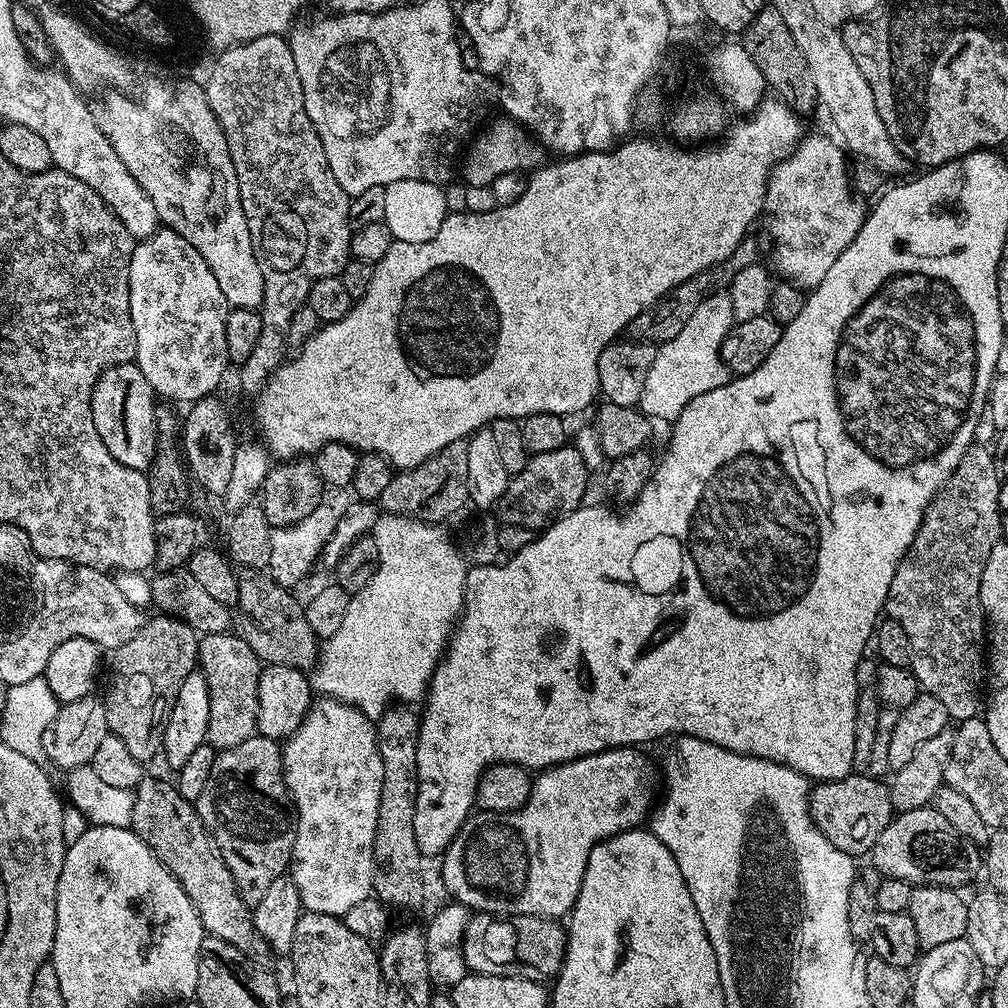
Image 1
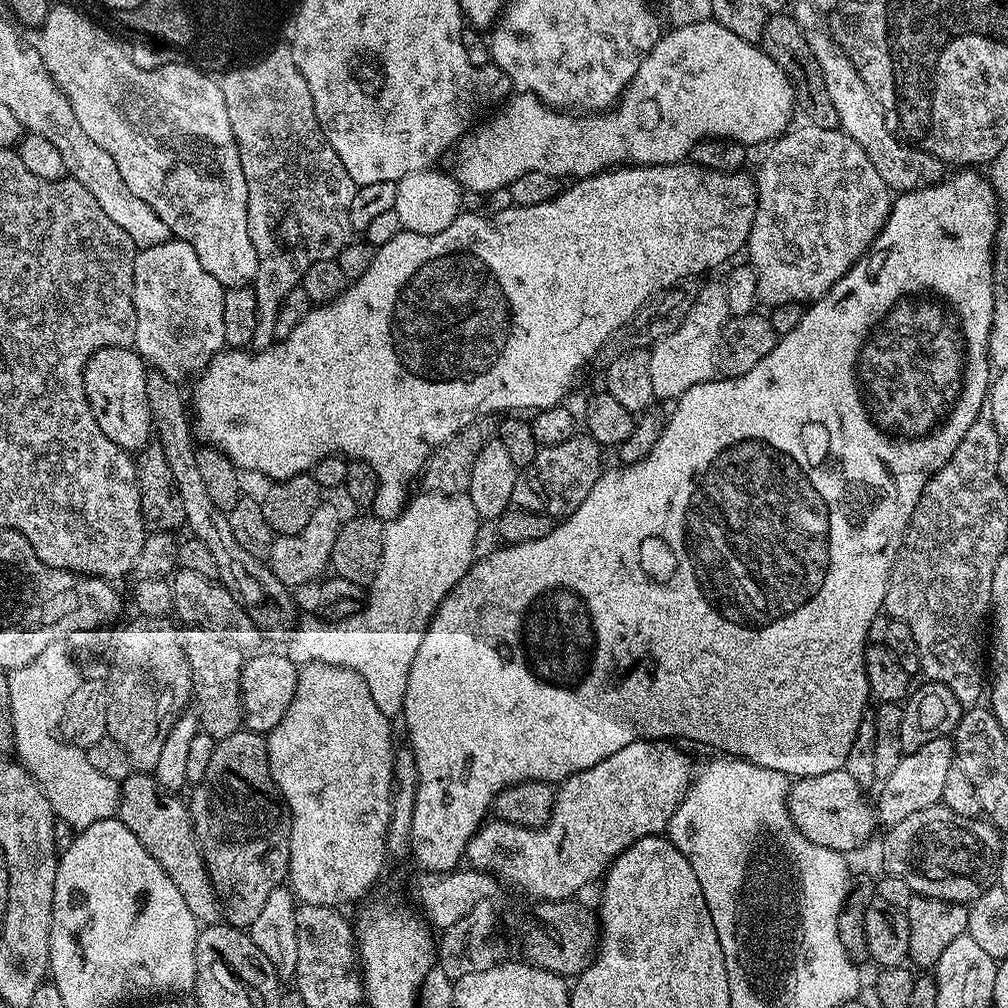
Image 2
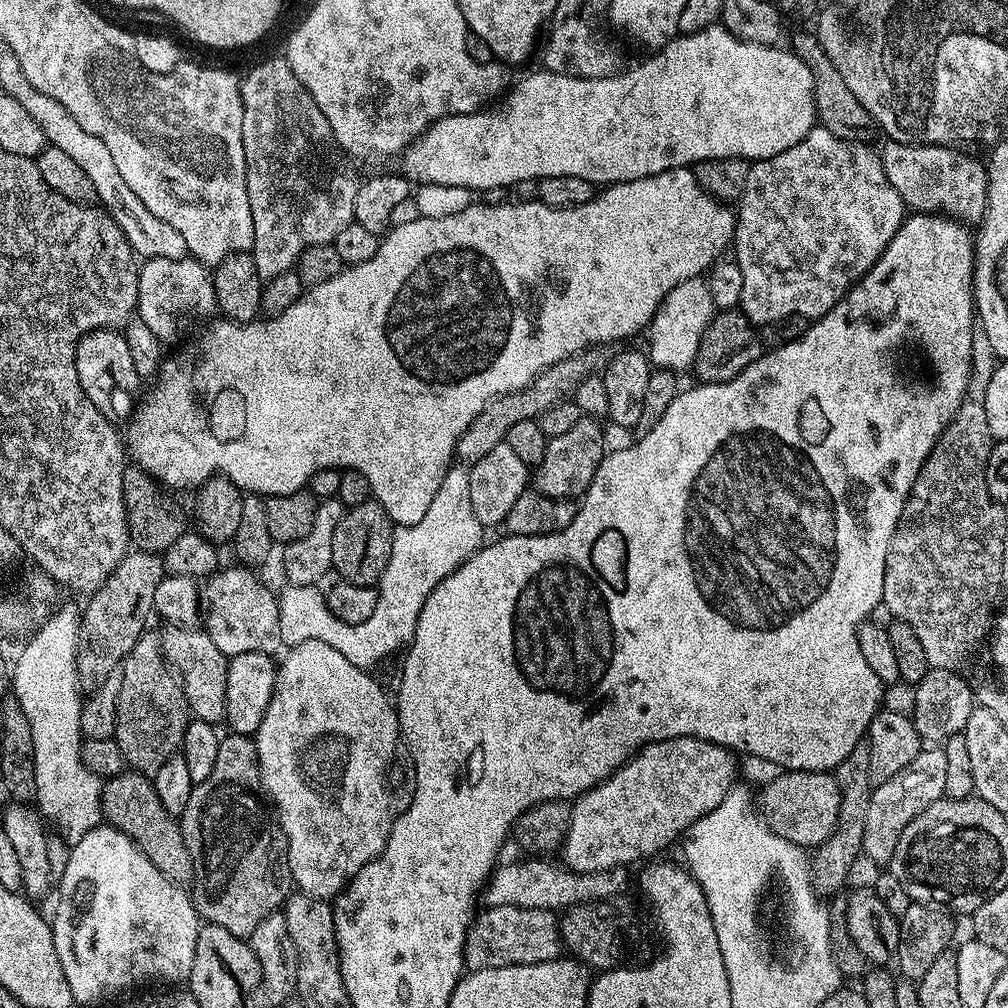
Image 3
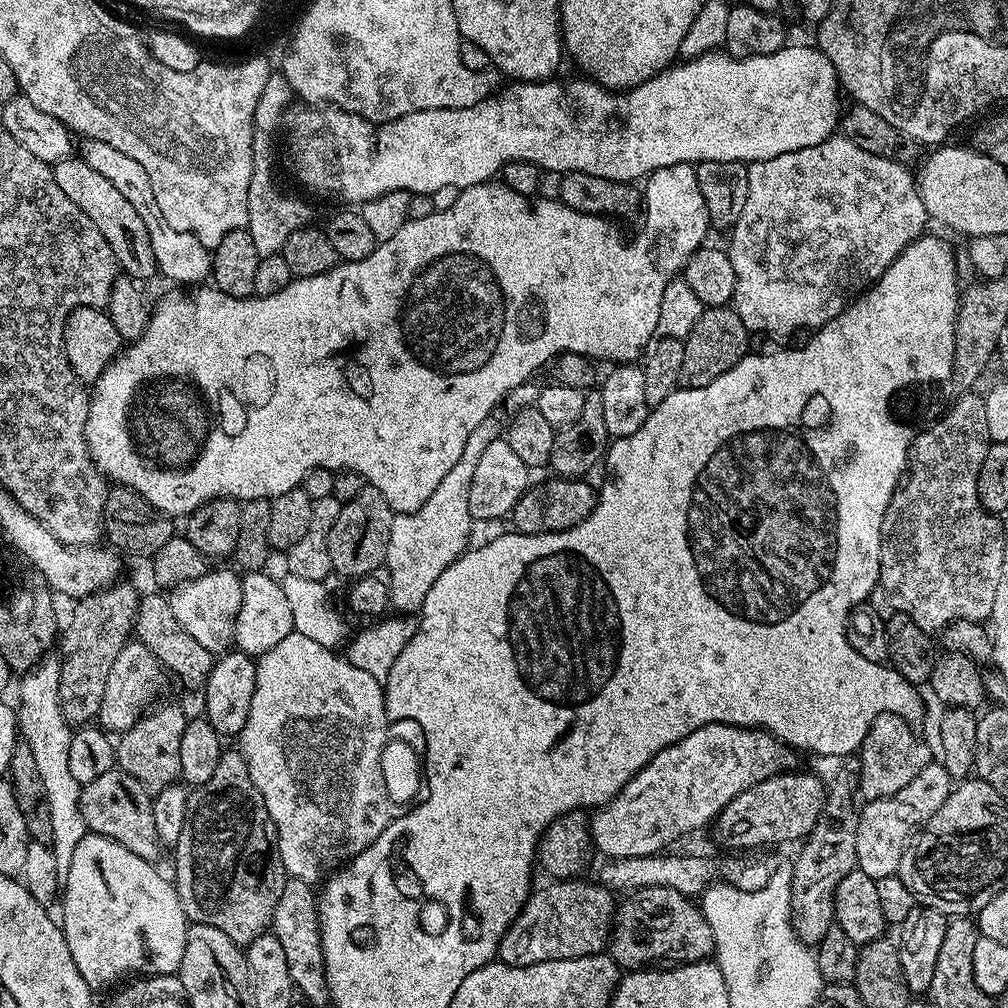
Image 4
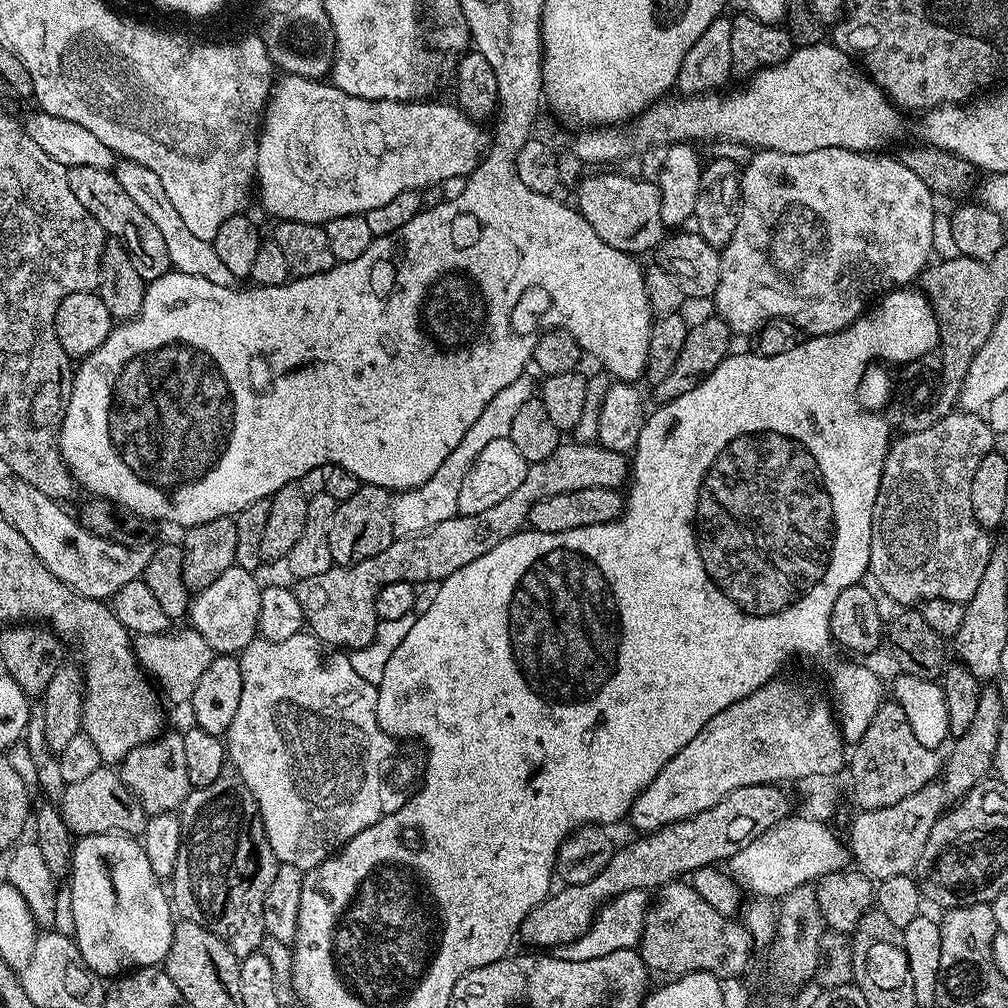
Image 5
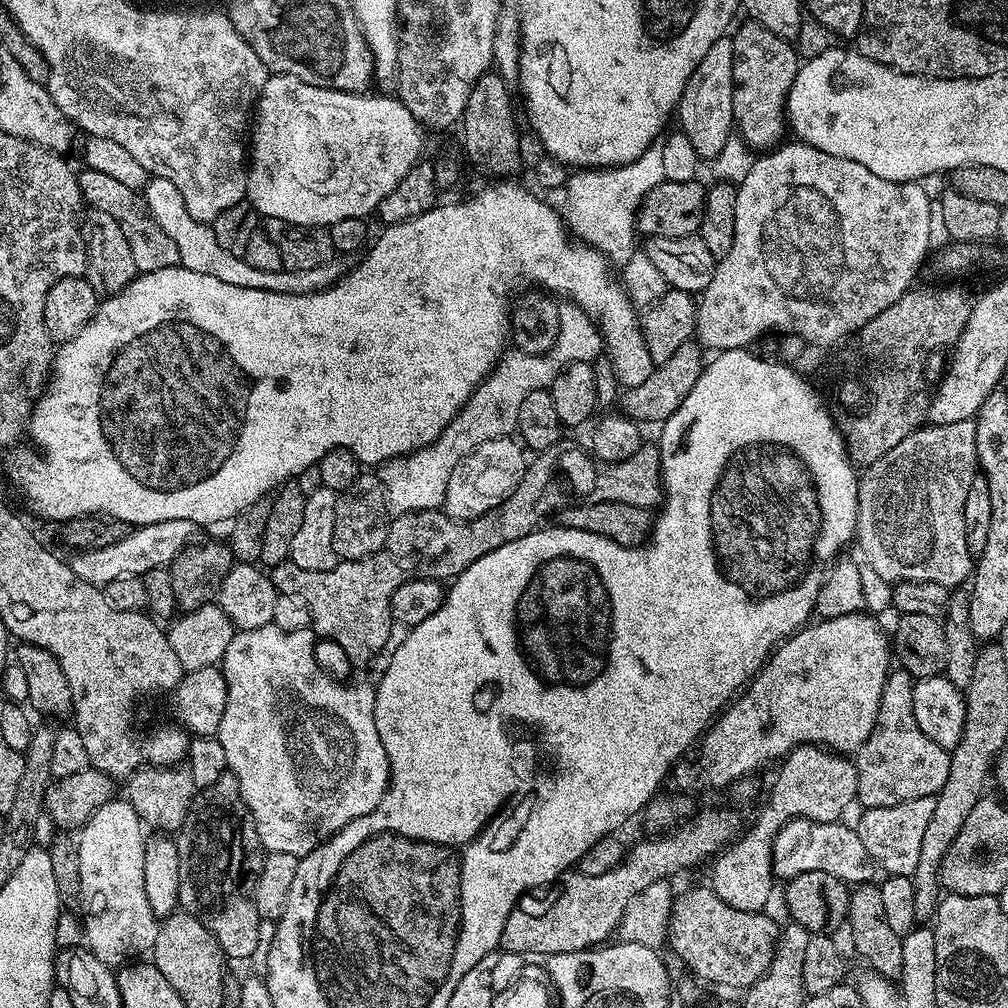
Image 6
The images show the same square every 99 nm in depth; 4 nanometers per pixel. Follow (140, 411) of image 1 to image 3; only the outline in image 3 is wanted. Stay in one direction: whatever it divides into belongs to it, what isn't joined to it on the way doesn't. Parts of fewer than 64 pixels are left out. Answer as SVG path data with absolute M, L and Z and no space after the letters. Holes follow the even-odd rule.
M99 328L87 332L76 345L76 369L78 382L86 398L94 402L94 406L106 419L113 422L124 422L129 419L130 409L137 395L136 387L141 387L142 381L134 370L134 358L130 358L130 346L126 346L123 331ZM132 395L134 395L133 400Z

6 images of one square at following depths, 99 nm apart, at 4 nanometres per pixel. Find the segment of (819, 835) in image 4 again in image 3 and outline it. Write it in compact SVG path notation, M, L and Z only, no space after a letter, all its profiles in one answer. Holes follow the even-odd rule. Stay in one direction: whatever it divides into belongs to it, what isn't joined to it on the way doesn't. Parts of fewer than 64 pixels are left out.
M867 739L860 740L846 758L834 769L834 775L840 787L840 813L834 834L826 838L819 848L811 853L812 879L816 891L820 894L835 894L845 887L848 880L848 871L856 860L856 852L864 846L864 827L866 826L866 809L870 807L870 794L874 781L870 774L870 750Z

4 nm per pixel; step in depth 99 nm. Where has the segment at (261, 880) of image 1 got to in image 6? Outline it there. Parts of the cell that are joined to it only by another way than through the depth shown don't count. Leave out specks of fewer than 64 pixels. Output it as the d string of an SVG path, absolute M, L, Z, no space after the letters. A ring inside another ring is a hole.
M224 772L222 778L214 782L214 786L206 786L197 791L186 814L186 822L182 822L180 831L175 833L174 839L178 846L179 907L194 918L198 918L198 922L202 922L202 926L206 926L206 930L214 934L218 946L229 961L250 959L260 948L262 921L254 906L252 895L266 853L260 846L260 835L256 832L256 824L242 798L238 778L234 778L232 772Z

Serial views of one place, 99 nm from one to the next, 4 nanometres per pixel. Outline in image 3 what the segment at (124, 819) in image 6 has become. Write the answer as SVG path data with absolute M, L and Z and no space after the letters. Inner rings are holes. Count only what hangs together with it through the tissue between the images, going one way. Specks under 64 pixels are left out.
M99 826L90 830L88 834L77 844L71 845L71 852L69 854L69 861L66 863L65 872L58 877L58 884L60 883L60 901L56 904L56 917L51 917L50 923L52 926L52 937L54 938L54 950L58 950L58 962L62 962L62 974L66 974L66 982L70 982L70 994L72 995L73 1001L77 1005L79 1004L96 1004L99 1000L104 1000L107 996L116 996L119 992L124 992L127 988L136 988L139 984L144 984L147 980L165 980L165 985L176 986L179 982L187 981L190 970L194 966L194 946L198 942L198 934L202 927L202 921L196 914L196 908L192 904L192 897L181 885L175 884L170 878L166 878L162 874L162 870L158 870L158 866L154 866L154 862L150 862L150 858L146 858L146 854L135 844L130 838L126 838L126 834L122 834L117 828L111 826Z

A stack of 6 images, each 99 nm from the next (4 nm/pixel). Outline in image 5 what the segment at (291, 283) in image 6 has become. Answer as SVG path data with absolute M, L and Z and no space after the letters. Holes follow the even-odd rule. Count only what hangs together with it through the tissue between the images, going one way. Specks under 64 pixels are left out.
M121 159L115 165L114 171L122 190L126 190L126 194L130 194L130 198L134 198L134 206L138 206L138 210L142 210L142 214L146 214L146 218L150 218L150 222L154 222L154 226L158 226L158 231L166 242L166 251L170 253L170 262L175 271L182 274L194 274L194 278L206 278L206 282L214 282L217 286L227 288L231 288L237 283L238 278L234 274L230 274L230 270L223 264L222 258L218 258L211 240L196 237L182 223L182 218L178 218L178 210L174 210L170 198L166 198L166 190L162 190L162 182L158 178L158 174L154 174L154 170L133 160Z

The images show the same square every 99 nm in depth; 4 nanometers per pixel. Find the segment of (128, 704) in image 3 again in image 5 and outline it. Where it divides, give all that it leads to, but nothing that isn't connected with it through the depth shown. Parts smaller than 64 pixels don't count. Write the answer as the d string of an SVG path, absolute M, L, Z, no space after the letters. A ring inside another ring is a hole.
M165 731L142 746L134 746L134 750L130 750L130 754L126 754L126 758L118 765L122 782L126 782L126 786L135 794L149 816L176 812L183 808L185 798L192 791L190 777L186 774L183 741L183 735L179 731Z

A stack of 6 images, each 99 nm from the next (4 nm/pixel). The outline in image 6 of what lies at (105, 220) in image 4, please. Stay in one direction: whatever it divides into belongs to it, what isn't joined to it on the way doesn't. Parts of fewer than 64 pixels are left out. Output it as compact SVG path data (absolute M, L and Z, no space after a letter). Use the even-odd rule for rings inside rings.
M85 167L79 173L80 195L85 205L93 204L95 211L104 211L118 222L126 236L126 242L134 254L134 266L137 273L153 272L154 270L166 270L175 268L180 263L178 258L178 246L174 246L173 240L154 222L150 210L146 206L143 195L137 189L130 186L122 186L115 178L110 178L110 174L102 174L102 170L94 170Z

